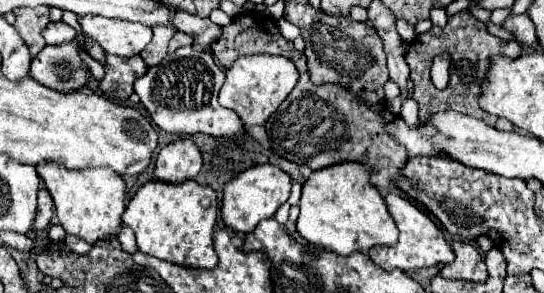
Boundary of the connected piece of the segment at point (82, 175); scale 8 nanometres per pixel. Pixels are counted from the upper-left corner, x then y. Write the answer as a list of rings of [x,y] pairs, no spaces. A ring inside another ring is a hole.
[[[39,163],[37,173],[43,179],[55,203],[55,213],[65,233],[77,235],[89,243],[101,237],[115,237],[125,211],[125,181],[109,167],[67,169],[63,163]]]

